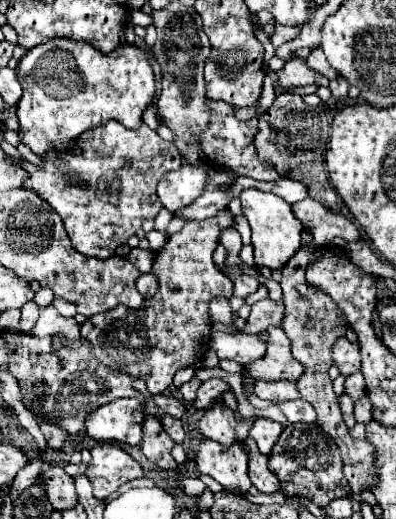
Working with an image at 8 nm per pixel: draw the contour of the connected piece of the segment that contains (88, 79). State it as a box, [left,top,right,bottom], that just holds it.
[16,37,156,155]

